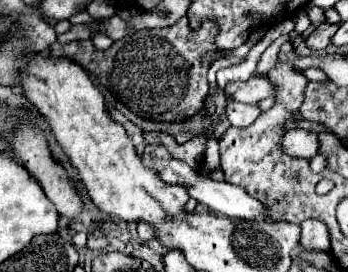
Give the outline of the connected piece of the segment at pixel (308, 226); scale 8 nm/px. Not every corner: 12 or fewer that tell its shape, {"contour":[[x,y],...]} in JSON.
{"contour":[[317,219],[301,223],[299,241],[307,249],[327,251],[329,229]]}

